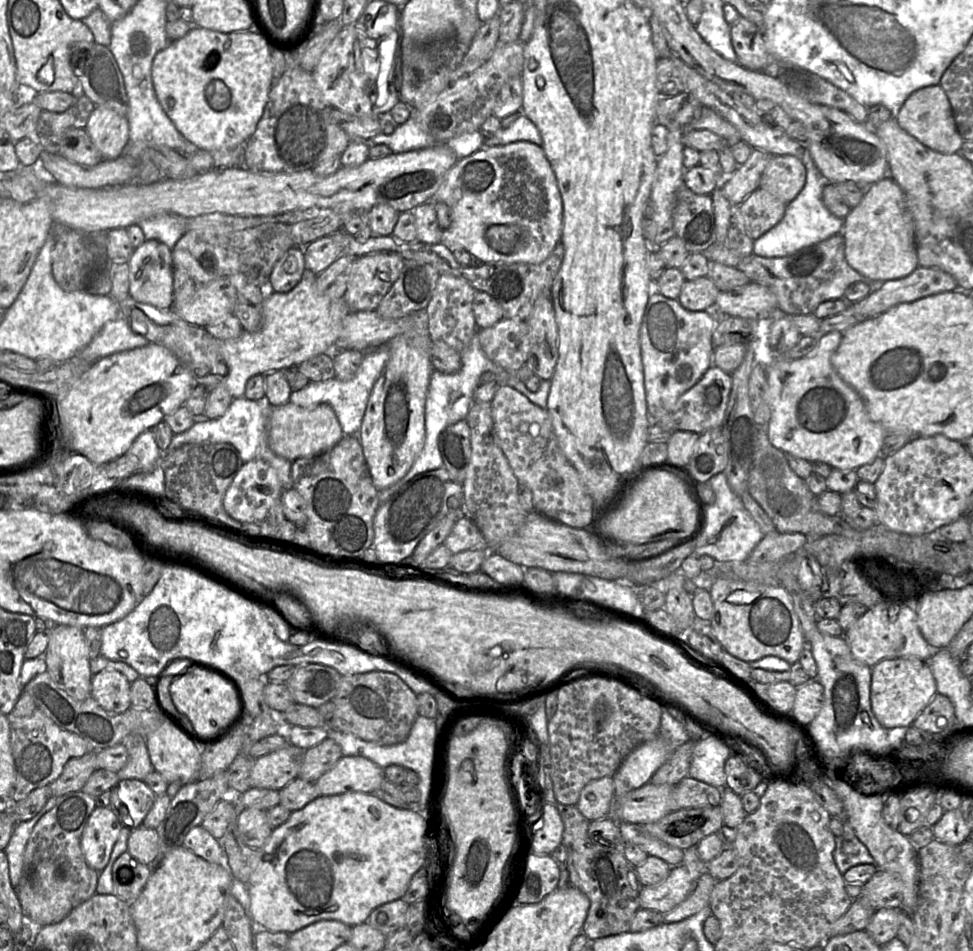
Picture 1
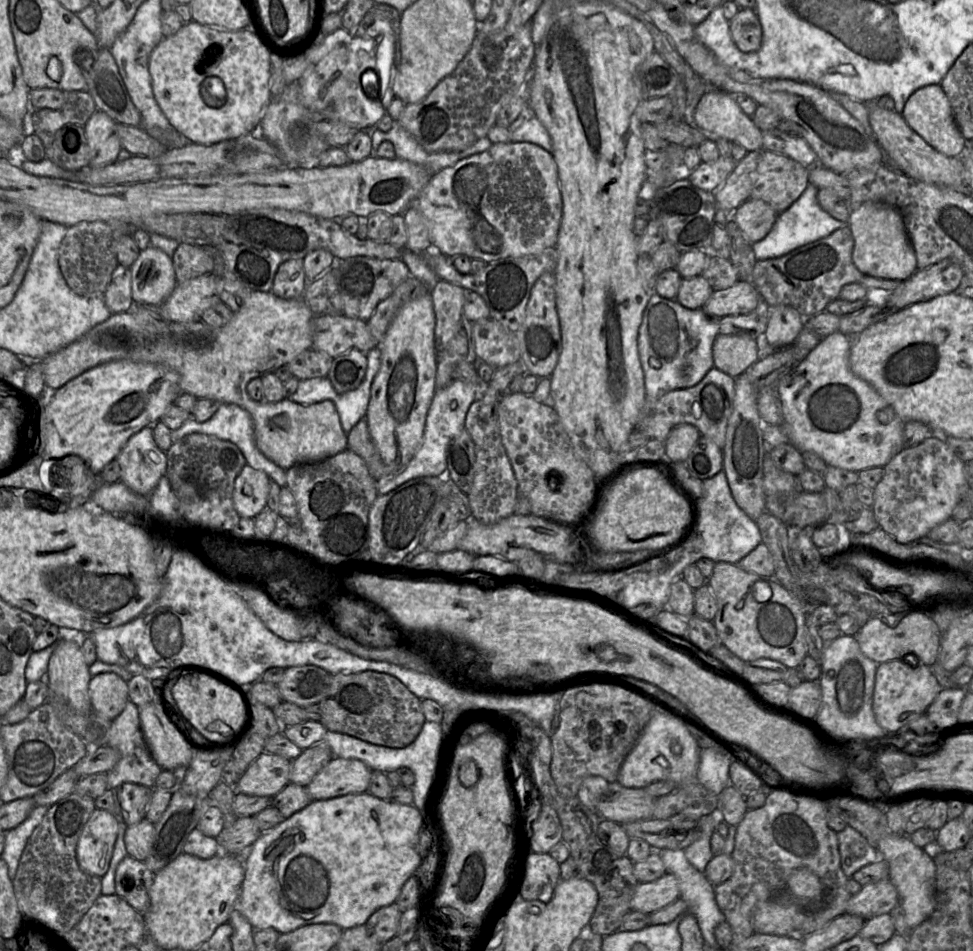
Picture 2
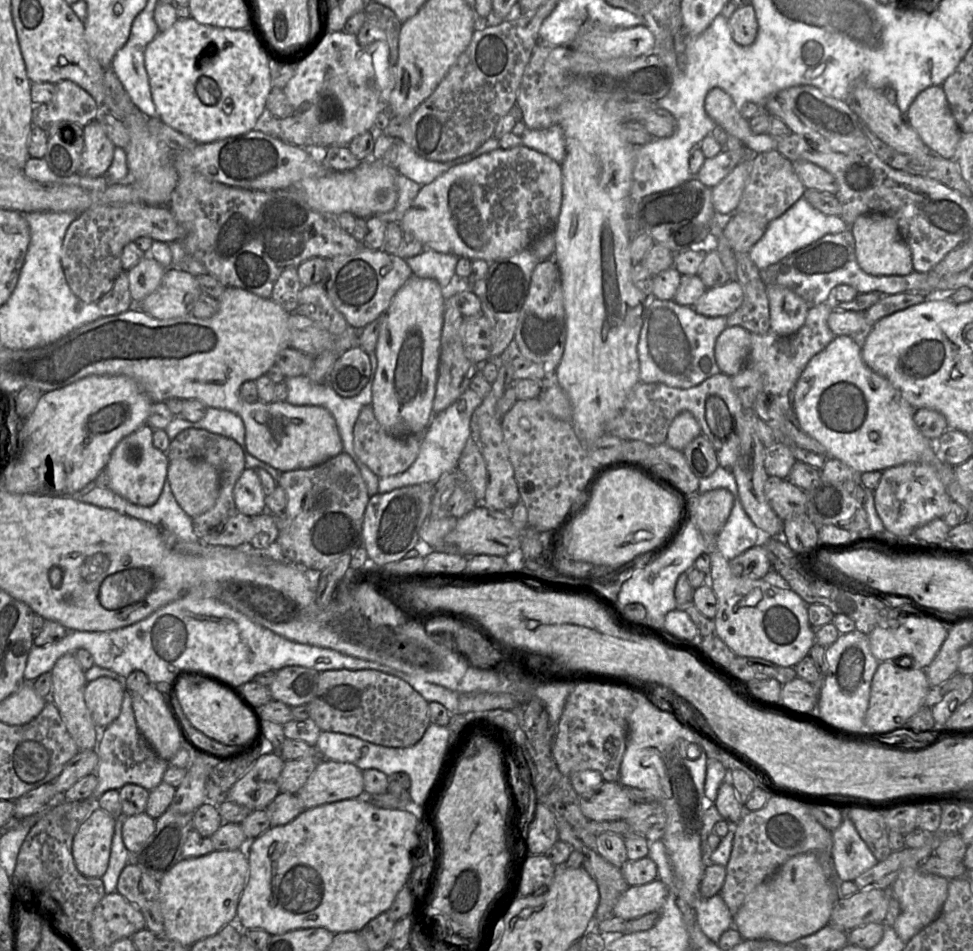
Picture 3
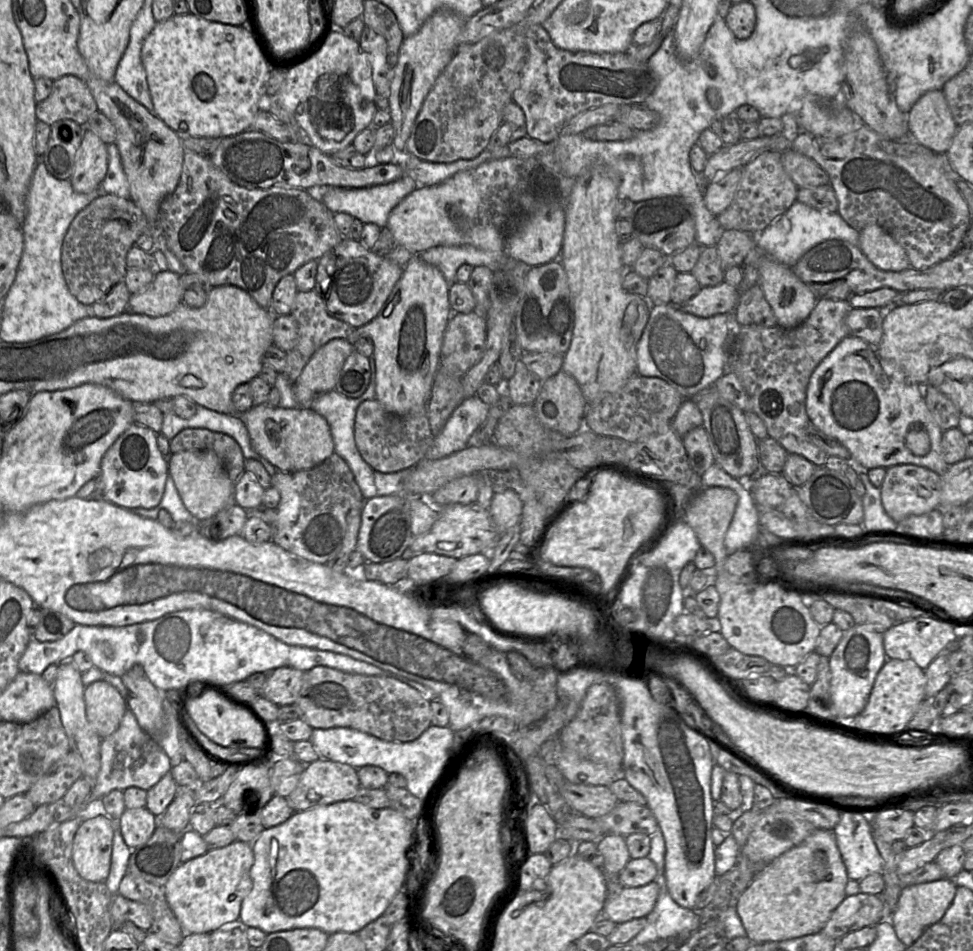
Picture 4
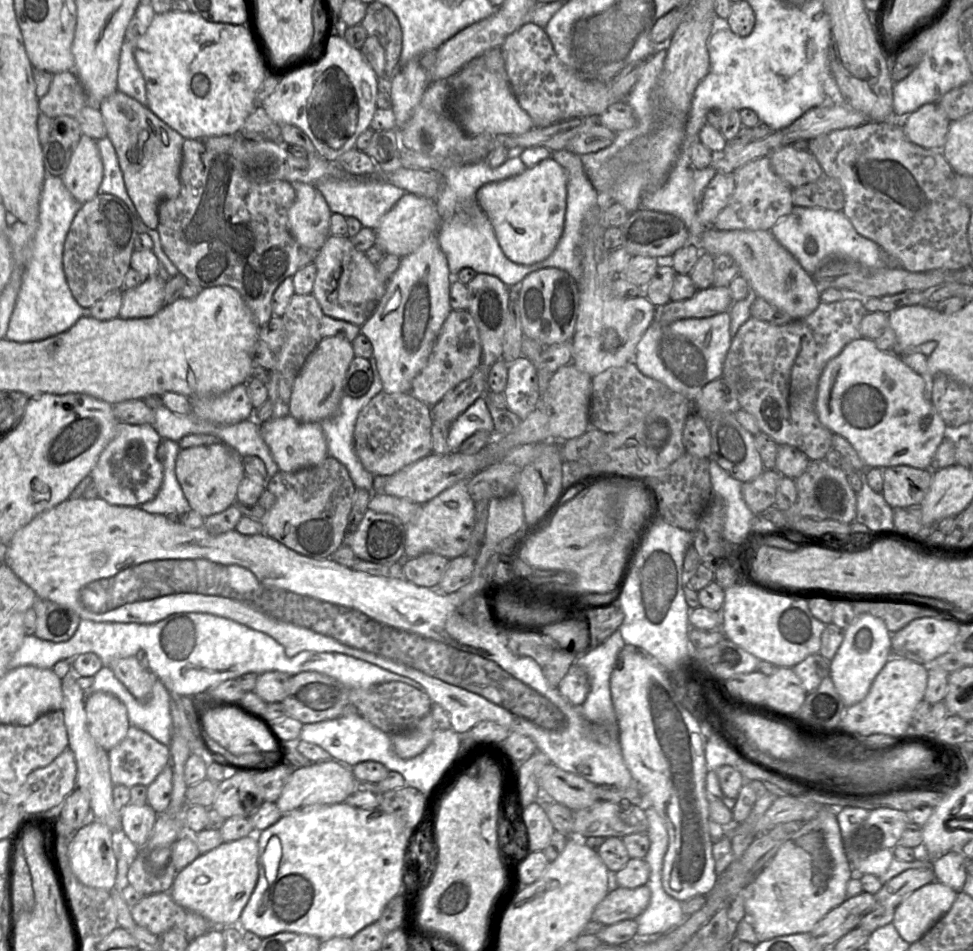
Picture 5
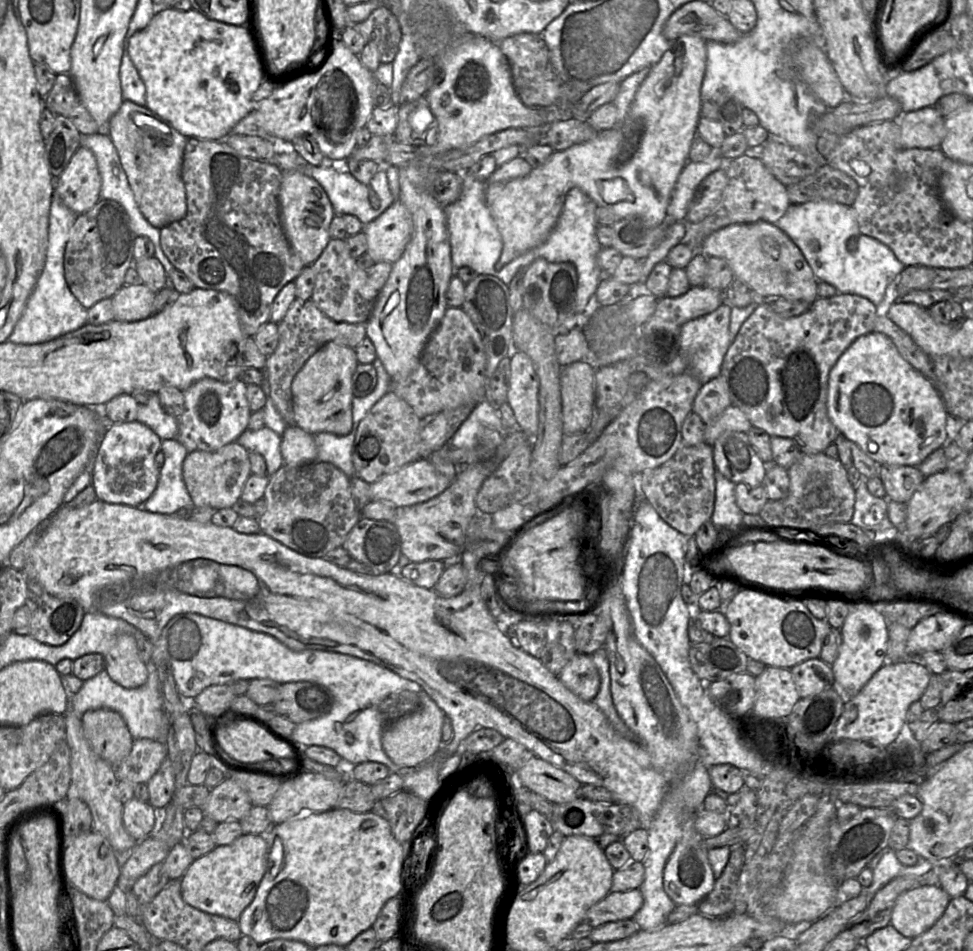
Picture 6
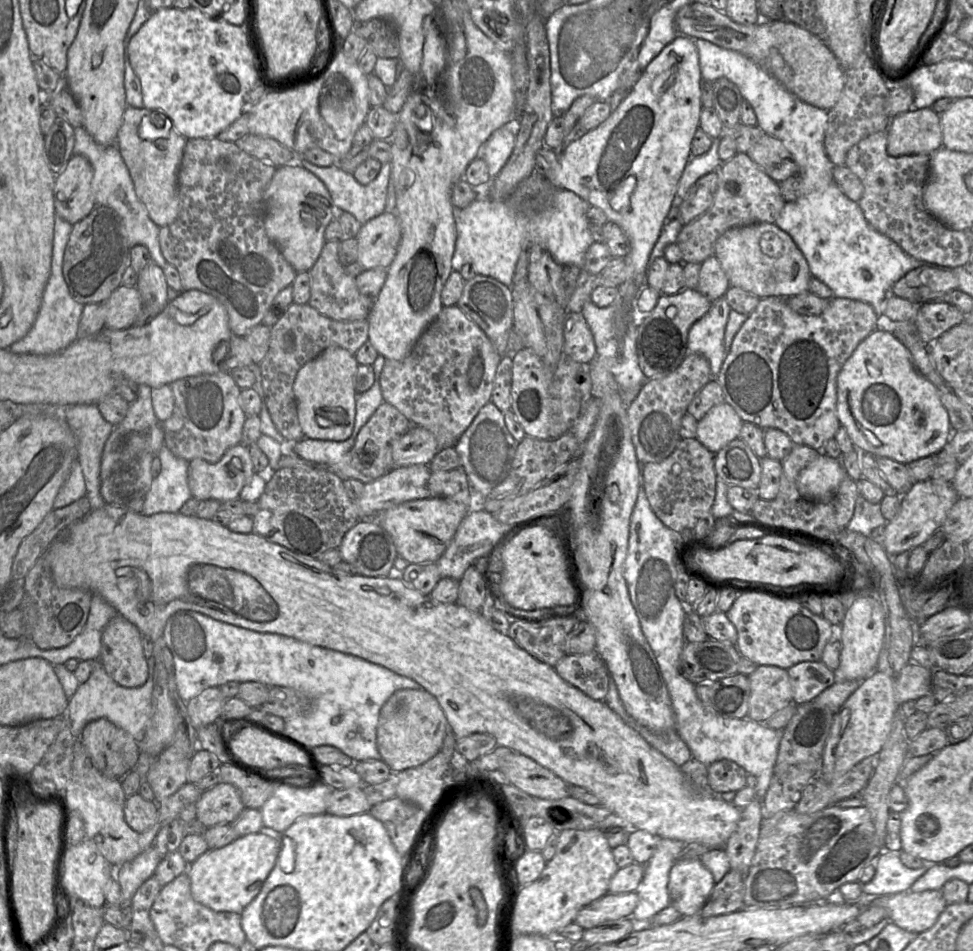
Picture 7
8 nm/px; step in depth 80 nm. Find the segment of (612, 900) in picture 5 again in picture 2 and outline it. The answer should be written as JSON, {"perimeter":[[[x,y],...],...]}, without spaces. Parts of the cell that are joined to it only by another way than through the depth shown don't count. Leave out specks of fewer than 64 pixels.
{"perimeter":[[[670,873],[647,883],[638,883],[630,902],[630,910],[651,914],[680,898],[677,878]]]}

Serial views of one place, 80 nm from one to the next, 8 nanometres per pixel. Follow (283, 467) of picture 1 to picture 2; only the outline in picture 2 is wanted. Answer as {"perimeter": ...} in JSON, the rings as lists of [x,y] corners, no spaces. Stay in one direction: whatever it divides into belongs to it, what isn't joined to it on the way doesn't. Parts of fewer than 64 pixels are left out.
{"perimeter":[[[222,403],[215,414],[204,422],[197,422],[189,417],[178,429],[171,431],[171,442],[175,443],[186,435],[201,433],[214,436],[222,440],[228,440],[238,446],[243,453],[247,464],[256,470],[265,472],[269,478],[280,487],[286,487],[286,470],[268,459],[257,447],[254,439],[254,424],[250,414],[240,406],[232,403]]]}

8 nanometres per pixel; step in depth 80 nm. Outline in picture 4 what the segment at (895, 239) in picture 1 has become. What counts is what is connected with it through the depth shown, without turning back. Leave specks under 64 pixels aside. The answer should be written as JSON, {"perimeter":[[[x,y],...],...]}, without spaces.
{"perimeter":[[[870,225],[859,234],[860,250],[878,269],[899,272],[910,268],[909,258],[904,248],[883,228]]]}

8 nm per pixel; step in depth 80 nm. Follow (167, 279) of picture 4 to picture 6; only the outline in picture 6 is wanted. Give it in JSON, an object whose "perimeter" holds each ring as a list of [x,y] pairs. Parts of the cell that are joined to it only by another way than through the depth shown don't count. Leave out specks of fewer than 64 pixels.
{"perimeter":[[[145,284],[123,285],[111,298],[114,320],[134,322],[152,315],[152,305],[156,293]]]}

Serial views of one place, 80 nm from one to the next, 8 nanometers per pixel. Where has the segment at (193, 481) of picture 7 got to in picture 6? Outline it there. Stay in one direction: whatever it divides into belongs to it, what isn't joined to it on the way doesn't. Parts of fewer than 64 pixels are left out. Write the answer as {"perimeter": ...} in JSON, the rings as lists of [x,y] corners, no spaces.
{"perimeter":[[[237,441],[226,444],[214,452],[196,450],[188,453],[182,470],[193,506],[208,506],[215,510],[232,507],[240,499],[244,484],[251,475],[248,454],[249,451]]]}

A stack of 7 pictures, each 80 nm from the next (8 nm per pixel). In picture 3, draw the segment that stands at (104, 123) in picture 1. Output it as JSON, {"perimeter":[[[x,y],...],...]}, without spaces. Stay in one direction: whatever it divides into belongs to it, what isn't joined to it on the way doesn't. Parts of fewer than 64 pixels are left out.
{"perimeter":[[[98,119],[84,126],[84,149],[77,173],[83,176],[100,177],[111,166],[115,145]]]}

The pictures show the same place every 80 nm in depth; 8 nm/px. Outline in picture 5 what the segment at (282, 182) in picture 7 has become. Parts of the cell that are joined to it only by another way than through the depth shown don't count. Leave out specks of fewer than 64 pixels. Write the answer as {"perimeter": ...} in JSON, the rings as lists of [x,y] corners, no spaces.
{"perimeter":[[[291,184],[296,198],[288,210],[289,230],[303,247],[320,250],[330,235],[332,212],[315,184]]]}

